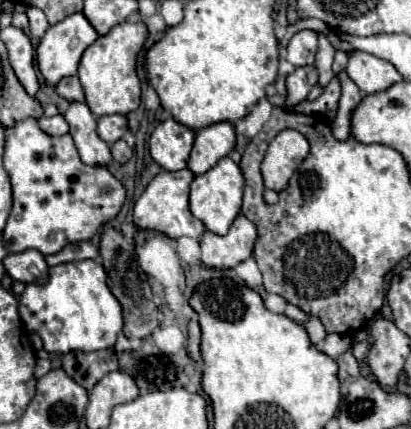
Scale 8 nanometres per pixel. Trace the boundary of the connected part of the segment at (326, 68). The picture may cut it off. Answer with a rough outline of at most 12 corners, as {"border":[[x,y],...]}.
{"border":[[318,34],[314,65],[319,84],[334,78],[332,63],[336,50],[323,34]]}

